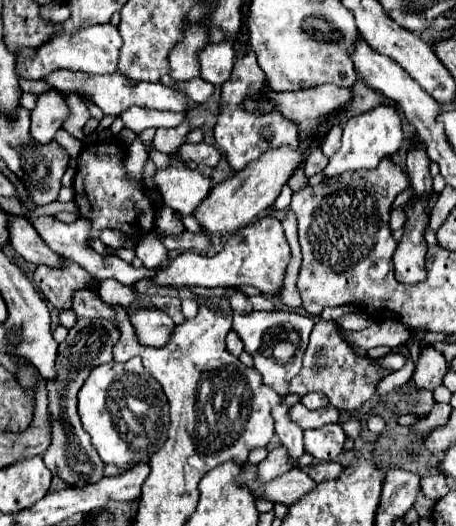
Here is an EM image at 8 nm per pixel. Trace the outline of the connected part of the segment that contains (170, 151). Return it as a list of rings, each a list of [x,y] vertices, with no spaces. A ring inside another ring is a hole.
[[[183,121],[181,125],[177,125],[177,127],[173,127],[173,129],[157,129],[155,139],[153,139],[155,149],[161,151],[161,153],[167,153],[167,155],[173,155],[173,157],[181,159],[179,149],[181,149],[181,145],[185,143],[185,137],[187,137],[189,129],[191,129],[191,127],[189,127],[187,121]]]

